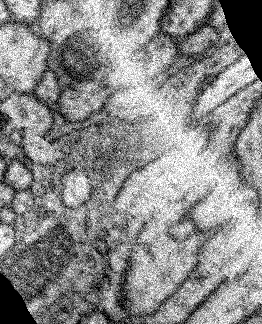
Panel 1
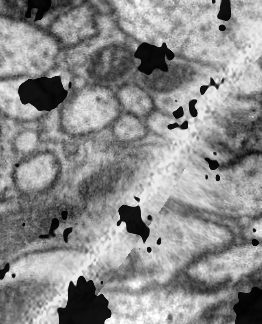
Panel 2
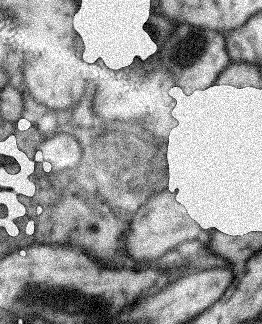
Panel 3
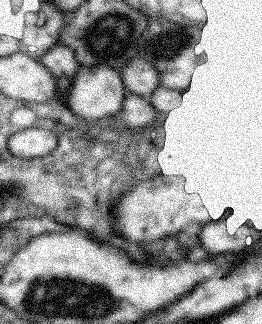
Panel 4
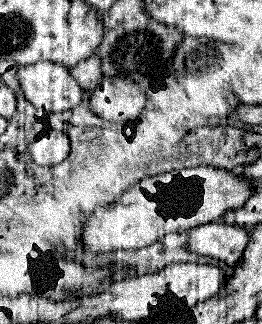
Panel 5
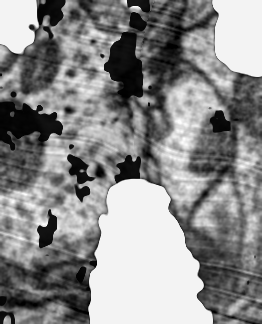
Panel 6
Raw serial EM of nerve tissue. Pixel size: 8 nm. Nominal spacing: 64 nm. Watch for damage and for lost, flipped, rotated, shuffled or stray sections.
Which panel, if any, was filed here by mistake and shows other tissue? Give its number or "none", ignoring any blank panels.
6

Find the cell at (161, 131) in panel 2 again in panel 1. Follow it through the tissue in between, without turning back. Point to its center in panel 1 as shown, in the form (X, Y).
(156, 54)

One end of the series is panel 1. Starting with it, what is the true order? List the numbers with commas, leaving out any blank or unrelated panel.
1, 5, 3, 4, 2

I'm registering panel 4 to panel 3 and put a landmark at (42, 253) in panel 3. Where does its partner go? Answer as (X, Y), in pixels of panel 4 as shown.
(46, 249)

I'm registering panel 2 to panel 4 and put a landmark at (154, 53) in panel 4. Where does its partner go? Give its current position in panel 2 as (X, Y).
(159, 83)

